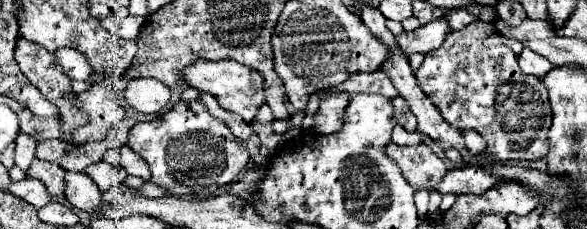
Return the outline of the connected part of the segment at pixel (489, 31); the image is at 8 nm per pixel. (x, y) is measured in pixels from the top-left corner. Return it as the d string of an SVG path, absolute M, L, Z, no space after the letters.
M476 20L448 34L438 50L426 54L416 80L448 124L476 130L486 140L486 154L496 162L540 160L548 154L546 134L552 124L548 90L540 78L520 70L518 56L504 46L492 24Z

